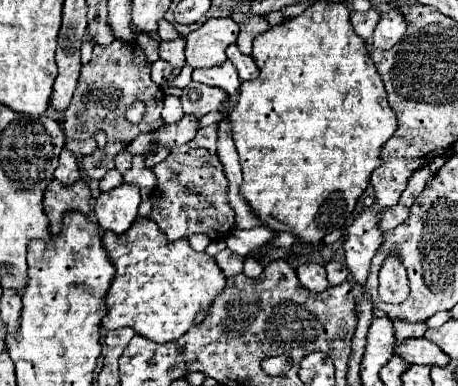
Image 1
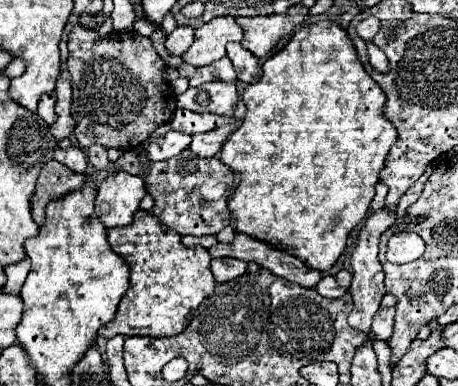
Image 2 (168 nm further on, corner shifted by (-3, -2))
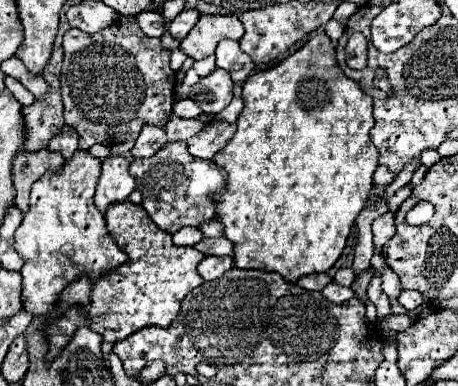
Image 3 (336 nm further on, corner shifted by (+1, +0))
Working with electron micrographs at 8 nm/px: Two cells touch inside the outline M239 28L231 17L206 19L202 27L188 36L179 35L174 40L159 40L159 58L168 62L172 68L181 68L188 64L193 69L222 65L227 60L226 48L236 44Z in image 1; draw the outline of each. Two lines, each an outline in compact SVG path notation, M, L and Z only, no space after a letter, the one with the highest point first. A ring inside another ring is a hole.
M231 17L206 19L202 27L185 36L185 61L193 69L222 65L226 48L236 44L239 28Z
M179 35L174 40L159 40L159 58L168 62L172 68L181 68L185 61L185 36Z

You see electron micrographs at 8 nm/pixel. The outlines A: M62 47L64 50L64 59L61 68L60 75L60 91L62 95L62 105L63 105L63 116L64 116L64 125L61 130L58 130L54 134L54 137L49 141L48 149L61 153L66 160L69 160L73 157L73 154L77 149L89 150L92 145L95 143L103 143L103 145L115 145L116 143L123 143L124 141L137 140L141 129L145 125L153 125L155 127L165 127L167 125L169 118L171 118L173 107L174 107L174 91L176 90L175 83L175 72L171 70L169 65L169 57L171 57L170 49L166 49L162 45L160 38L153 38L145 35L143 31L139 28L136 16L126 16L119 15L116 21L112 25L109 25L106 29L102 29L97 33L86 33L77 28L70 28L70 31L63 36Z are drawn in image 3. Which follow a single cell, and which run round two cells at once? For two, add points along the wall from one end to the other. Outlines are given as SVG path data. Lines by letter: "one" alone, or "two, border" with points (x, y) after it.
A: two, border (66, 124), (78, 134), (78, 148)

